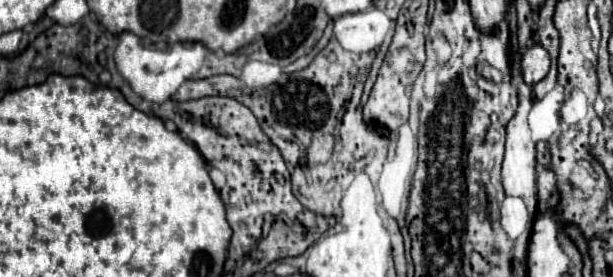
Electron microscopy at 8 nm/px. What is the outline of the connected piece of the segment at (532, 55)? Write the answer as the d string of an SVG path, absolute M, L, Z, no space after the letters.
M534 44L522 56L520 66L522 66L522 78L524 78L524 82L528 86L534 86L534 84L538 84L548 74L550 56L548 56L548 52L540 44Z

